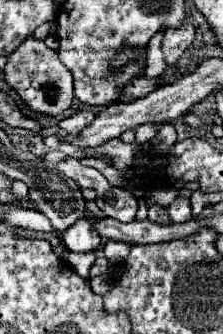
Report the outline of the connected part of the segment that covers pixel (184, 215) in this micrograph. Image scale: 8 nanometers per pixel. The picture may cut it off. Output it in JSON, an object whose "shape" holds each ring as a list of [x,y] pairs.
{"shape":[[[183,188],[179,190],[179,196],[173,200],[173,204],[169,206],[169,214],[171,214],[171,220],[173,222],[187,222],[191,218],[191,190]]]}

